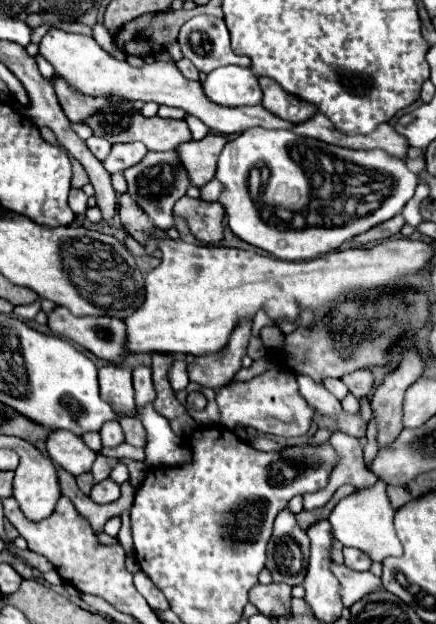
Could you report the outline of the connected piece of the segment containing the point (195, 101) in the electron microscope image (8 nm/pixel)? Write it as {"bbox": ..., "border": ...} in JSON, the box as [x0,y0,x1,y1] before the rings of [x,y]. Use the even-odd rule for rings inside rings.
{"bbox":[40,28,292,134],"border":[[[50,28],[48,34],[40,42],[40,54],[54,66],[56,74],[60,74],[70,86],[76,90],[90,94],[90,96],[118,96],[126,100],[142,100],[142,102],[156,102],[166,106],[182,108],[184,112],[200,118],[210,130],[216,130],[220,134],[238,134],[250,128],[284,128],[292,130],[292,122],[286,122],[272,112],[268,112],[262,104],[250,106],[250,108],[226,108],[216,102],[212,102],[208,96],[204,96],[204,90],[198,82],[186,80],[176,64],[166,62],[152,62],[144,64],[142,68],[130,66],[126,60],[116,60],[108,52],[104,52],[98,42],[92,36],[84,34],[72,34],[58,28]]]}

